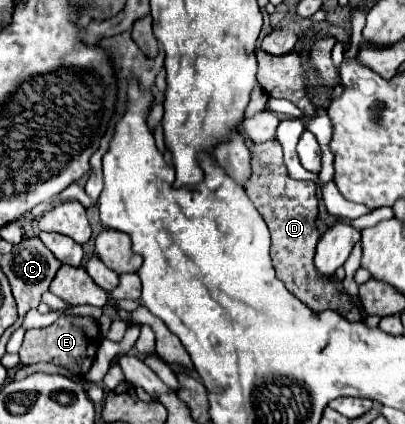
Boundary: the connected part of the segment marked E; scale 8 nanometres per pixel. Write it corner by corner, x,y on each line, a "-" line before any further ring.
61,315
53,325
43,327
43,329
27,329
25,333
25,341
19,349
21,355
21,363
23,365
33,365
39,361
53,361
55,365
67,367
69,371
73,371
75,375
83,377
101,343
101,331
99,331
99,323
91,317
75,317
75,315

